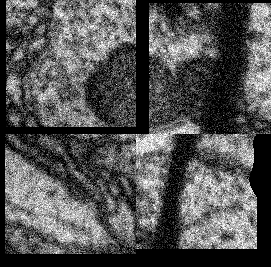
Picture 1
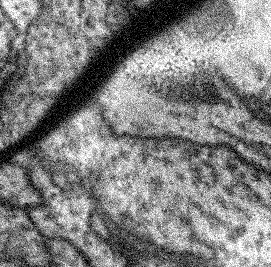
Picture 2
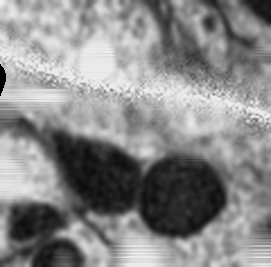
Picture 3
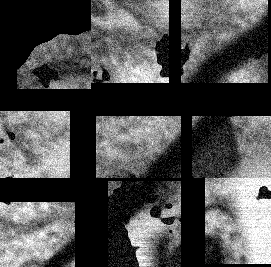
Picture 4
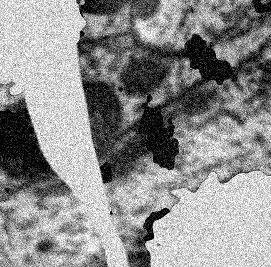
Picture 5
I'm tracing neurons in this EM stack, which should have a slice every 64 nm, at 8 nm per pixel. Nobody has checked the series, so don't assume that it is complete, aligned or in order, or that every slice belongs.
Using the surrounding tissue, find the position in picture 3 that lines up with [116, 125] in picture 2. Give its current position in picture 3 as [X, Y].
[153, 110]

